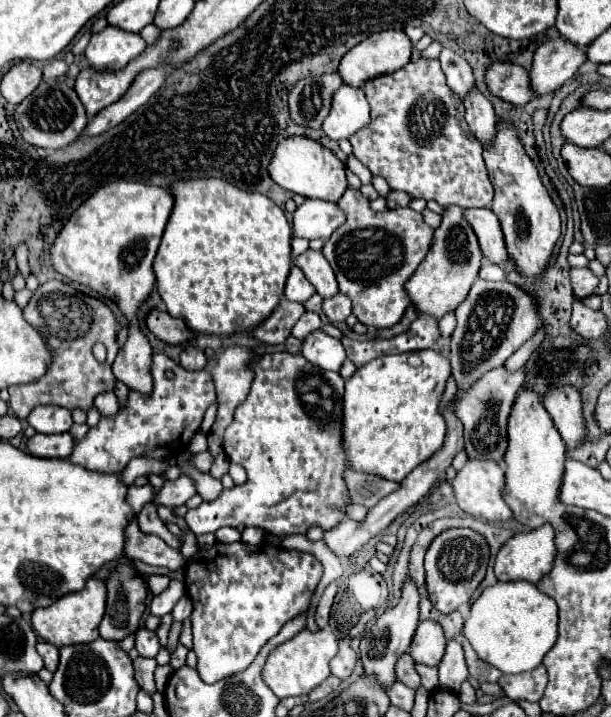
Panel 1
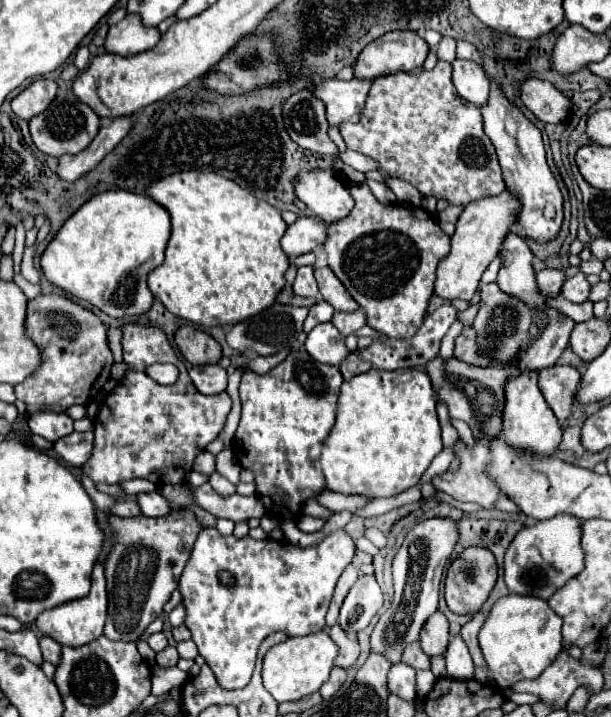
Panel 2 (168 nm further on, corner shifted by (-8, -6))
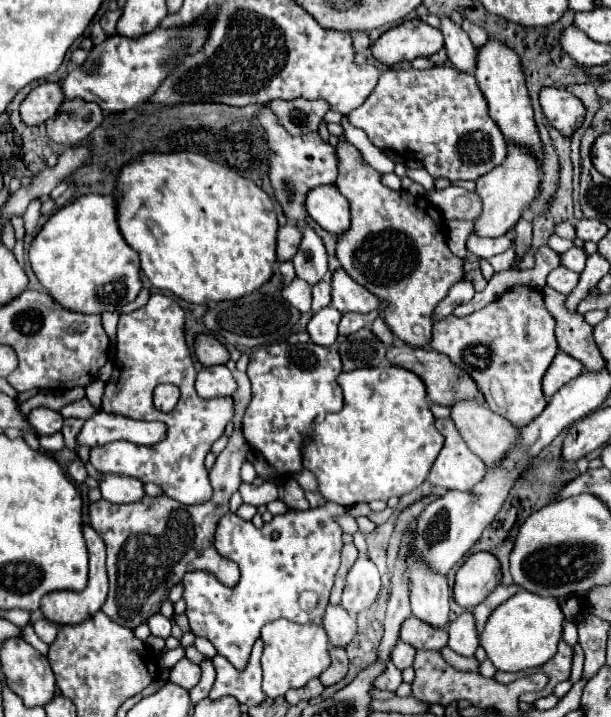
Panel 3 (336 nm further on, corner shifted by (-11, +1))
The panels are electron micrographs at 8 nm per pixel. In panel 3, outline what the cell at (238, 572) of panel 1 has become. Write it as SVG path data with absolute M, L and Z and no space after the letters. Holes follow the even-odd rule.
M326 503L324 507L318 509L308 509L308 511L286 511L284 515L276 515L270 523L264 523L262 529L256 529L252 521L244 521L234 513L226 513L216 529L216 551L224 557L234 561L240 567L240 581L236 587L226 587L222 585L216 575L210 571L192 571L186 573L182 583L184 583L184 599L186 599L186 615L190 619L190 629L194 635L206 637L214 643L218 653L226 657L236 669L244 669L252 651L254 641L260 635L260 629L274 619L290 619L294 623L322 623L324 609L328 605L328 595L334 585L334 575L340 567L340 549L342 549L342 529L334 521L336 515L342 515L344 507L338 503ZM304 591L312 591L318 601L312 609L302 609L300 607L300 595Z

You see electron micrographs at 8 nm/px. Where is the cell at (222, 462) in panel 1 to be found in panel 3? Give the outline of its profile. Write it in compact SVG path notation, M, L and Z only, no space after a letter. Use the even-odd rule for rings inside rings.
M234 371L238 391L234 393L234 431L229 437L226 449L218 455L214 467L210 469L210 483L214 495L202 505L182 505L168 495L138 499L136 503L108 503L100 499L88 505L88 517L92 529L104 539L108 553L108 579L110 591L102 611L114 621L128 629L136 629L146 623L148 617L160 611L162 603L168 599L170 589L182 581L188 571L208 569L224 585L236 585L240 571L238 565L222 559L214 549L212 535L216 523L230 511L230 495L240 487L240 467L244 463L246 451L250 450L242 433L242 413L250 403L250 379L242 371Z

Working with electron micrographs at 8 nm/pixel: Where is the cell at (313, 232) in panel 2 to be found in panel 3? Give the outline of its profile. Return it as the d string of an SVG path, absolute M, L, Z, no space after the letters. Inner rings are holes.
M288 223L288 225L278 229L278 237L276 237L276 257L278 257L278 263L290 261L294 257L300 239L302 239L302 235L300 235L298 227L292 225L292 223Z

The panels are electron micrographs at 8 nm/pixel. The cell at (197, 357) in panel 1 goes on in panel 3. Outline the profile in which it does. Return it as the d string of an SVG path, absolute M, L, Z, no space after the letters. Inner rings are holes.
M226 365L204 367L198 371L196 391L204 399L212 397L232 397L236 391L236 381Z

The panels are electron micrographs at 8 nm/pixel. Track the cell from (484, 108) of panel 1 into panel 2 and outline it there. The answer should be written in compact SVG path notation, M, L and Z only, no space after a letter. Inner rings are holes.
M453 60L453 84L457 94L473 106L483 108L489 100L489 78L481 66L467 60Z

